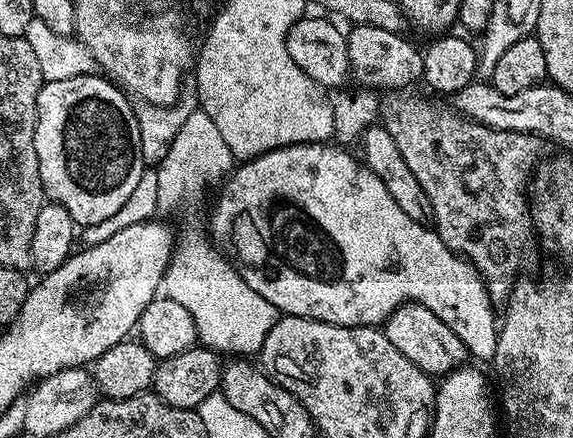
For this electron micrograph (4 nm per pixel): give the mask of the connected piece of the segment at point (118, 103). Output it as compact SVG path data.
M84 73L75 79L47 81L41 86L37 96L37 126L35 127L35 155L39 159L39 175L45 188L46 198L52 204L67 207L67 215L71 215L73 224L78 227L103 223L103 219L115 215L115 211L119 211L119 207L123 207L123 203L127 203L127 199L131 199L131 191L135 191L135 187L139 187L139 179L143 179L147 166L143 159L142 147L140 147L140 129L137 122L138 110L133 109L132 104L134 105L134 102L104 75Z

